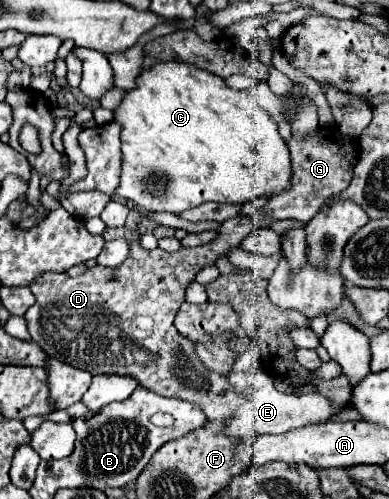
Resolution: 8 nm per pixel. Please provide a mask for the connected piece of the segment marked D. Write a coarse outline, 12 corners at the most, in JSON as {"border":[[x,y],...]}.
{"border":[[254,230],[170,254],[128,240],[118,268],[42,274],[32,342],[228,420],[250,392],[174,328],[186,286]]}

